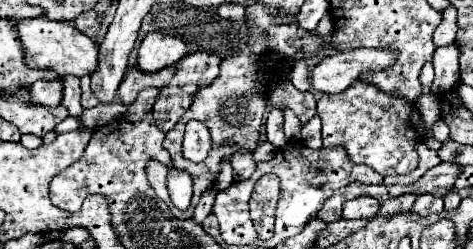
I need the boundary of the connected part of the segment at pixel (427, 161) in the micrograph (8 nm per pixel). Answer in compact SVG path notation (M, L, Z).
M416 140L416 150L420 154L420 164L416 170L412 170L412 180L388 180L388 184L412 184L412 182L420 180L426 170L434 168L440 162L438 154L434 150L430 150L422 140Z

